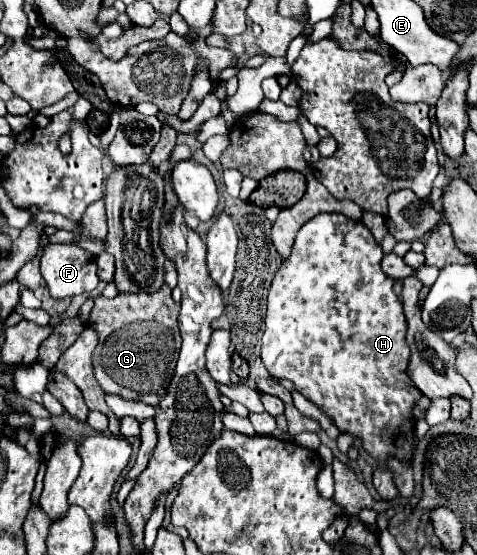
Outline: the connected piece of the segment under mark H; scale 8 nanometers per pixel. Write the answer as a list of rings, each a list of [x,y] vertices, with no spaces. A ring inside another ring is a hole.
[[[321,213],[313,219],[309,219],[297,233],[291,255],[281,263],[279,271],[275,273],[271,285],[269,285],[269,293],[267,293],[267,311],[265,311],[265,333],[263,333],[263,345],[261,345],[261,359],[265,369],[269,371],[271,377],[281,377],[281,379],[289,379],[295,385],[295,391],[301,393],[303,397],[307,397],[311,403],[315,403],[335,425],[341,433],[353,435],[361,441],[363,449],[377,459],[379,463],[385,463],[389,457],[397,457],[399,461],[411,463],[413,461],[413,451],[415,451],[415,419],[413,419],[413,407],[415,403],[423,397],[423,393],[417,389],[417,385],[413,385],[413,381],[409,381],[407,375],[407,367],[409,367],[409,345],[405,341],[405,333],[407,333],[407,321],[405,321],[405,313],[403,313],[403,305],[399,295],[393,291],[393,283],[395,279],[387,277],[381,269],[381,259],[383,259],[383,251],[381,245],[375,241],[375,237],[371,235],[371,231],[363,225],[363,221],[349,221],[349,217],[345,217],[343,213]]]

